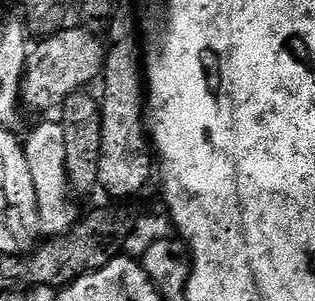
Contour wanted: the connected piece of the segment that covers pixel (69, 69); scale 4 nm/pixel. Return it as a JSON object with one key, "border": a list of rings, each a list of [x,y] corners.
{"border":[[[88,27],[65,28],[62,32],[57,32],[54,36],[49,36],[46,40],[41,40],[37,45],[28,49],[25,57],[25,72],[21,75],[21,102],[26,109],[34,108],[37,112],[45,112],[48,108],[60,109],[65,103],[65,99],[73,92],[80,92],[93,79],[102,75],[105,66],[106,45],[93,32],[88,32]]]}

